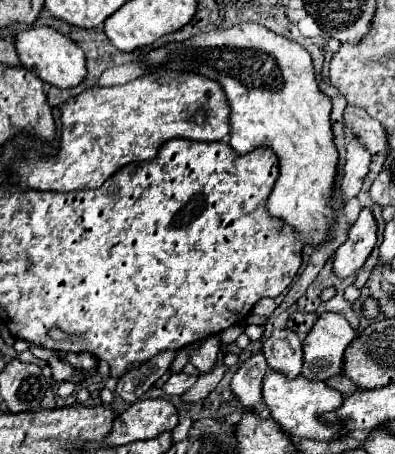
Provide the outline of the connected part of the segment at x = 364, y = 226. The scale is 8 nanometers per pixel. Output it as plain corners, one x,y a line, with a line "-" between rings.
362,209
350,229
348,241
334,255
334,275
348,277
362,269
376,245
376,221
370,209

